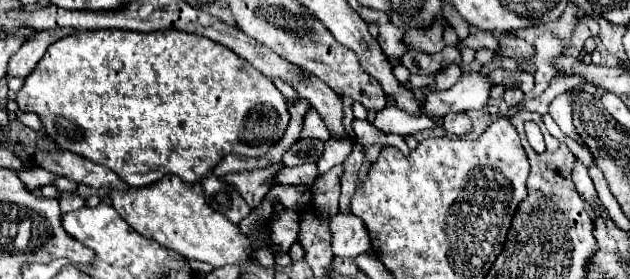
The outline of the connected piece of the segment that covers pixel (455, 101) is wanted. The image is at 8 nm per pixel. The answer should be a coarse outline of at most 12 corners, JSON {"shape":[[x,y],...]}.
{"shape":[[465,72],[449,90],[423,98],[423,112],[443,118],[483,108],[491,82]]}

